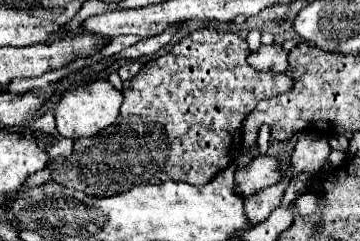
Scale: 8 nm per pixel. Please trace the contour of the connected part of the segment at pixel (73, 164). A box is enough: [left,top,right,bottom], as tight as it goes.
[54,28,294,196]

